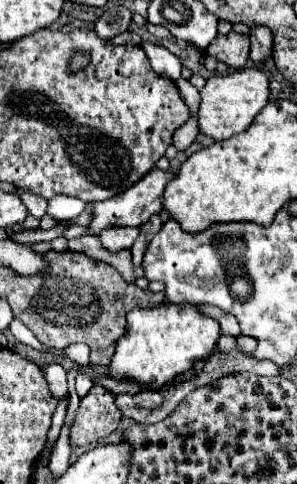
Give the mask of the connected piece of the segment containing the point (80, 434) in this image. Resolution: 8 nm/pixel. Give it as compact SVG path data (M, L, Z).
M93 385L89 395L79 403L79 413L71 427L71 441L77 445L95 443L101 437L115 433L119 421L121 411L115 405L115 395L101 385Z

